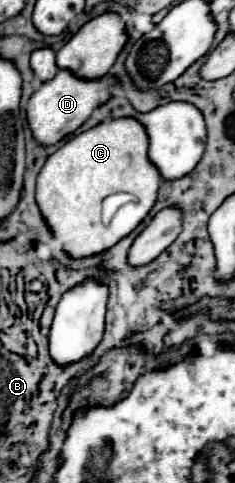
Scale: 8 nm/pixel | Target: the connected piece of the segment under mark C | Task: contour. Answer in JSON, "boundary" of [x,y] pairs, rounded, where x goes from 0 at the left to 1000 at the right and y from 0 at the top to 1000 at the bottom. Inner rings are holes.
{"boundary":[[[515,242],[302,284],[191,333],[157,362],[153,418],[200,470],[294,532],[353,536],[472,516],[651,433],[685,362],[634,333],[626,304],[634,288],[609,259],[566,242]],[[506,395],[566,400],[591,424],[549,429],[549,449],[481,449],[464,470],[447,470],[430,458],[430,420],[455,404]]]}

